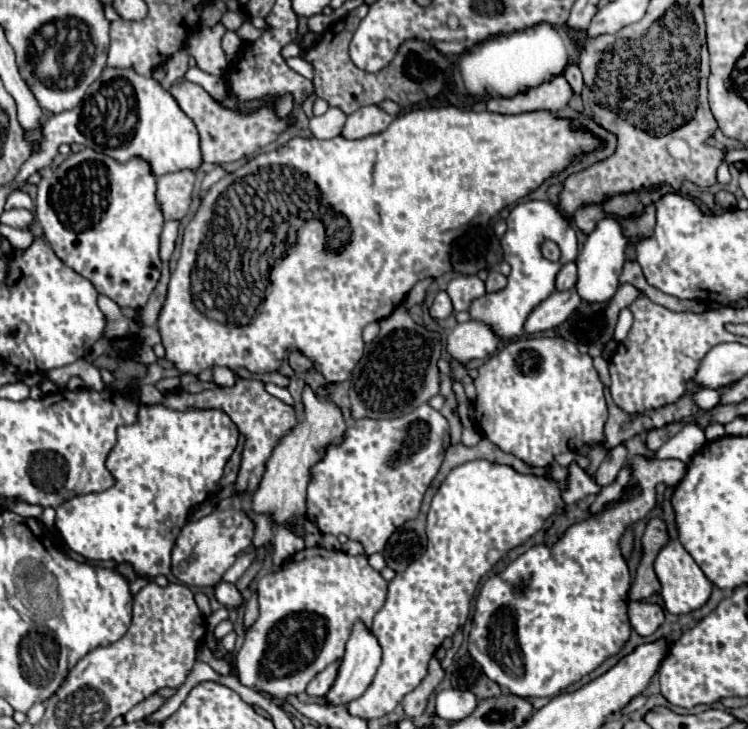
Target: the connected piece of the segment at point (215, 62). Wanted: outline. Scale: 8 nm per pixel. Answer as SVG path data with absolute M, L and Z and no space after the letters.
M216 23L214 27L200 27L196 35L190 35L186 41L186 53L198 59L198 67L210 75L221 76L227 68L226 54L220 47L220 35L224 35L224 25Z

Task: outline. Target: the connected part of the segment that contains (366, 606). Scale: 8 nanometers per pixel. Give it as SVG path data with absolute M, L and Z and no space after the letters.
M306 547L294 553L284 565L256 583L258 619L248 627L242 649L238 651L238 679L254 691L268 691L278 699L304 693L306 685L326 665L342 659L344 645L350 637L354 621L362 619L370 627L374 613L386 603L388 581L370 567L366 555L348 555L344 551L328 551L324 547Z

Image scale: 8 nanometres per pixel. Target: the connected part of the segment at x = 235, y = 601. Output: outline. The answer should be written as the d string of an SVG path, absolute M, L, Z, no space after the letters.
M218 581L214 585L214 597L216 597L218 603L228 605L228 607L240 607L240 603L242 603L238 589L232 583L226 583L226 581Z

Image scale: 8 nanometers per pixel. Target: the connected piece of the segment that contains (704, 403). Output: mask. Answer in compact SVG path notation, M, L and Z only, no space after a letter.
M700 389L700 391L692 393L692 401L694 401L702 411L710 411L710 409L714 409L716 403L718 403L718 391L720 391L720 389L714 389L714 391L710 391L710 389Z

